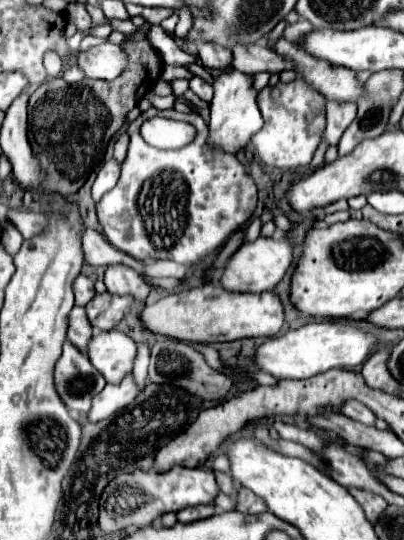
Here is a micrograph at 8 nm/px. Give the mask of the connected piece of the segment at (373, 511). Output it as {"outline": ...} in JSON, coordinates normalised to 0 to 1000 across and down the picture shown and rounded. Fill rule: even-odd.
{"outline":[[[866,902],[861,909],[866,909],[871,920],[891,931],[891,939],[896,939],[901,950],[906,950],[906,957],[911,957],[921,969],[931,969],[936,957],[946,954],[946,946],[960,939],[960,931],[955,931],[950,924],[941,924],[941,920],[936,920],[931,913],[921,913],[921,909],[876,906],[876,902]]]}

